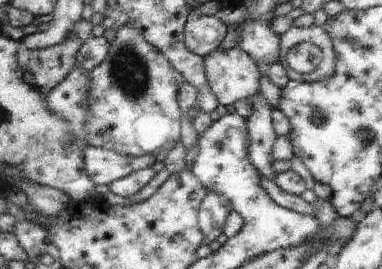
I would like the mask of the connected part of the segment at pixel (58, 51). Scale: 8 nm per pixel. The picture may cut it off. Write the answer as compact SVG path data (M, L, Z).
M82 19L70 37L54 47L33 50L22 45L19 53L19 63L23 71L29 71L36 79L36 87L42 93L50 95L57 85L68 79L74 69L78 50L91 37L92 23Z

